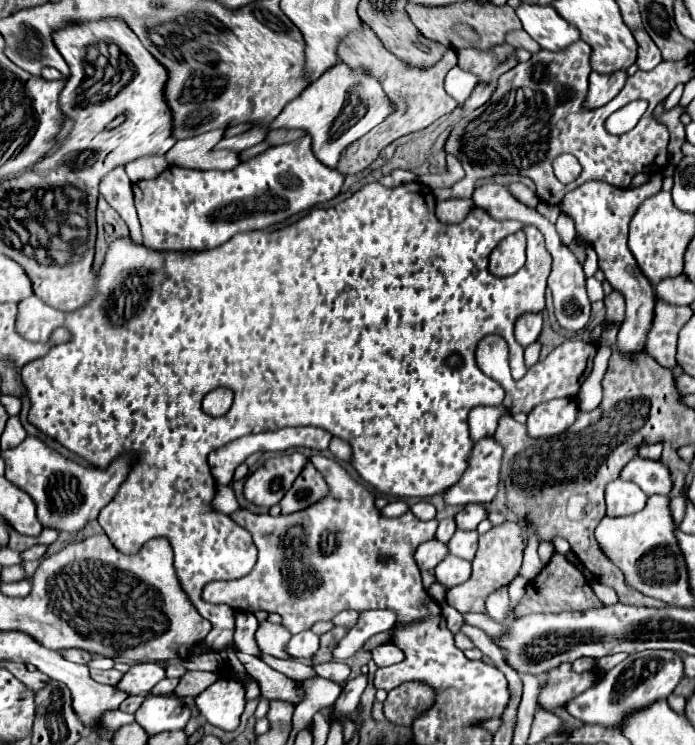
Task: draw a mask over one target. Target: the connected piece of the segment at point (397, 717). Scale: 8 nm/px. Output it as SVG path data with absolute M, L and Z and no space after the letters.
M406 682L388 692L384 714L390 722L410 726L422 712L430 710L436 692L424 682Z

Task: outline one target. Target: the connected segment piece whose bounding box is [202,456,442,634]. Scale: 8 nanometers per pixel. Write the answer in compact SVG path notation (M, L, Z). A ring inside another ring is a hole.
M312 456L310 462L324 476L330 488L328 496L288 516L254 514L250 510L232 512L230 518L254 536L258 562L244 578L210 582L202 598L210 604L226 604L234 610L278 612L282 626L292 634L310 630L320 620L332 620L342 610L388 608L398 614L396 626L442 614L438 602L426 594L414 562L416 548L434 538L438 520L422 522L412 512L400 518L386 518L374 504L376 494L356 482L336 460ZM296 526L302 528L302 532L298 532L302 538L290 536Z

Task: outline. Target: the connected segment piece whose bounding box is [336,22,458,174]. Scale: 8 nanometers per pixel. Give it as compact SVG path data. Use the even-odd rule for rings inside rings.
M362 22L360 32L352 32L340 40L338 56L346 64L372 68L372 72L376 72L376 78L380 80L384 92L388 94L390 102L394 104L394 112L388 118L384 118L382 124L372 128L366 136L362 136L362 140L356 140L354 144L350 144L342 152L340 162L336 166L338 172L342 172L342 174L356 174L356 172L368 168L372 164L372 160L378 158L382 148L386 148L388 144L392 144L394 140L398 140L406 134L428 128L432 122L436 122L444 114L450 114L458 106L458 102L454 98L450 98L444 90L444 78L446 78L448 70L452 70L456 66L456 52L454 50L448 50L442 56L442 60L430 68L414 68L408 62L394 56L392 52L388 52L386 46L380 42L380 38L372 32L372 28Z

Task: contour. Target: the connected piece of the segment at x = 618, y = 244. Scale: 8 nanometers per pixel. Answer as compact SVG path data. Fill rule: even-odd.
M660 174L652 176L642 186L628 188L628 192L620 192L620 188L612 188L610 184L596 182L596 184L582 184L580 188L568 192L568 196L564 196L564 202L560 204L560 208L568 216L572 216L576 232L580 232L592 244L592 248L596 250L598 264L600 264L600 270L604 272L606 280L626 300L626 318L624 318L624 324L620 326L616 346L628 358L646 352L646 334L648 334L648 330L652 326L652 320L654 320L654 302L656 302L654 286L640 272L630 248L626 246L628 224L630 224L634 212L638 210L638 206L646 198L658 194L660 190L662 190L662 176Z

